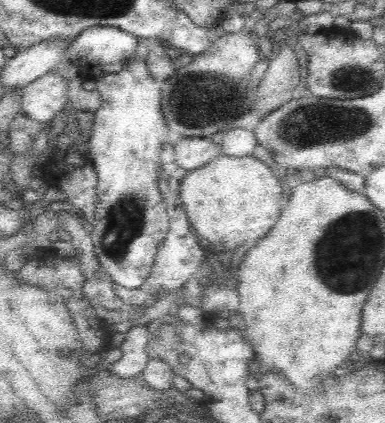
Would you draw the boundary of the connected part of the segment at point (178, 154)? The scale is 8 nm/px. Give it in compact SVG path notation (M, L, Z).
M181 137L174 138L173 150L175 162L187 172L192 172L198 167L205 167L221 153L221 144L210 139Z

